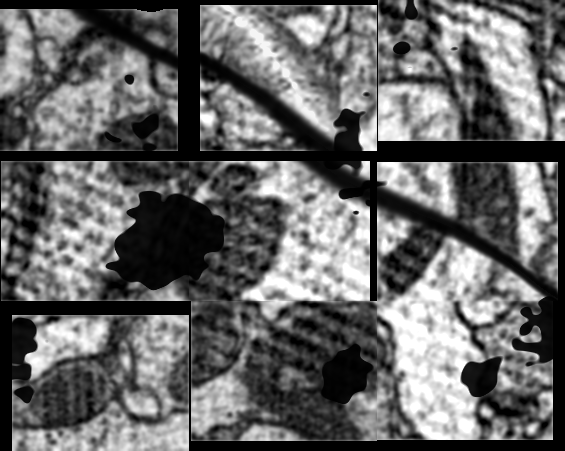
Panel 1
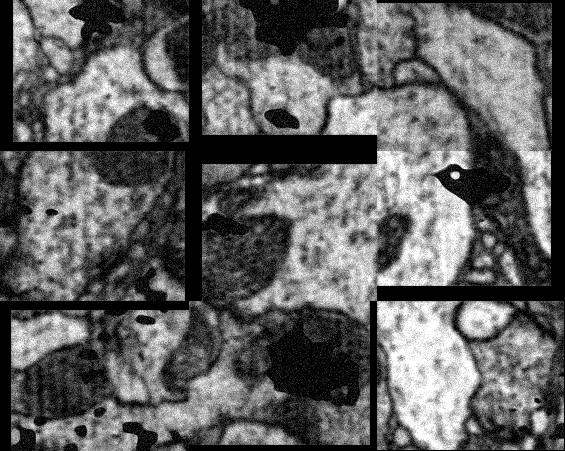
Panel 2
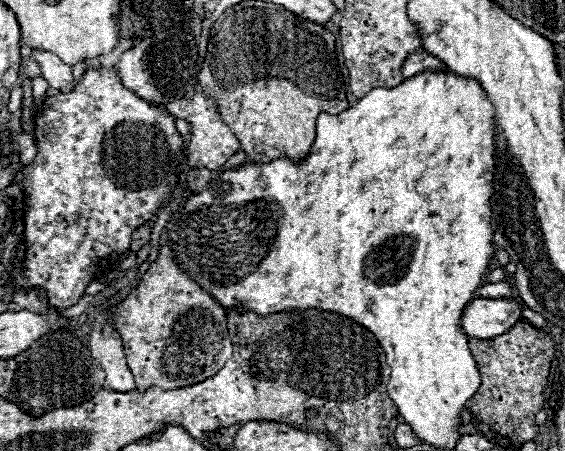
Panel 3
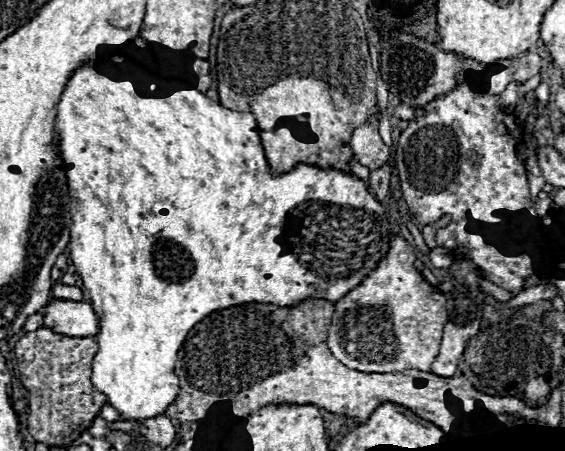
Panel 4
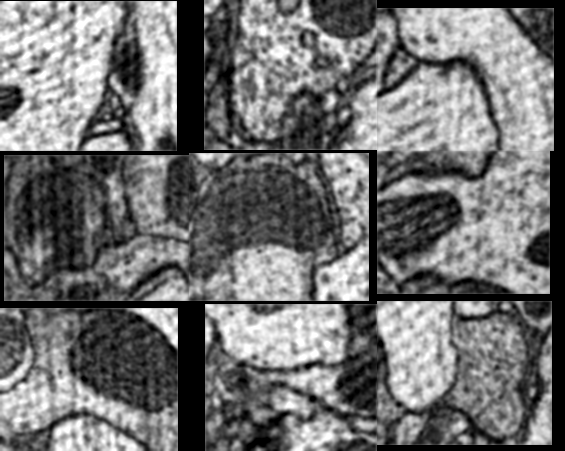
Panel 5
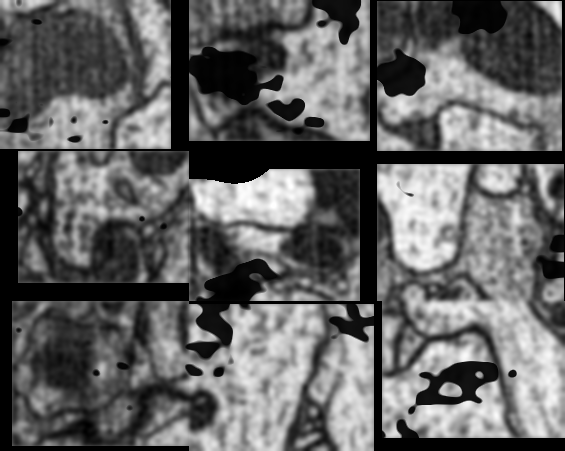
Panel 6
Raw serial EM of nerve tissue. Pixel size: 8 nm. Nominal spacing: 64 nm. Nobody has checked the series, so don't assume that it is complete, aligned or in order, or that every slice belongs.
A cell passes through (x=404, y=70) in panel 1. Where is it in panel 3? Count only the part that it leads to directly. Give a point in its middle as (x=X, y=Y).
(x=418, y=64)

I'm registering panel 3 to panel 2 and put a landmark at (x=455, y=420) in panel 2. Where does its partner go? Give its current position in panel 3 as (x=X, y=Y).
(x=456, y=422)

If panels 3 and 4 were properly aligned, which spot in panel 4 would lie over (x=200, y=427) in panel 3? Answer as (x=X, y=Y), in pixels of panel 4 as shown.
(x=363, y=412)

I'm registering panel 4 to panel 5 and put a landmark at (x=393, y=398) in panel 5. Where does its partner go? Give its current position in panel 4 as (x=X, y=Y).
(x=172, y=399)

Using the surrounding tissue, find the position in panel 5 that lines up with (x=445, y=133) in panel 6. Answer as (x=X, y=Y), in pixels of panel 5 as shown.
(x=61, y=443)

